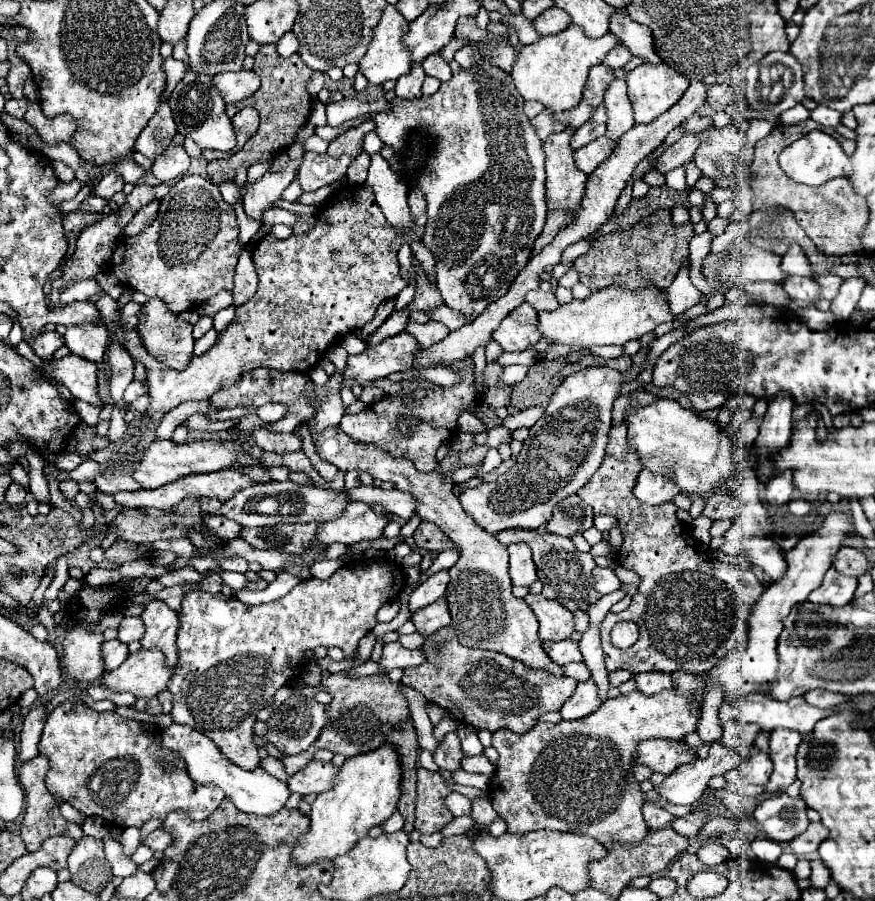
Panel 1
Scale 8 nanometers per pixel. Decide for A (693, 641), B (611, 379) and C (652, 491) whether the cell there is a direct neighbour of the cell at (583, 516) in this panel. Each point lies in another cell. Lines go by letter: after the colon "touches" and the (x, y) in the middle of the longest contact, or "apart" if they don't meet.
A: touches (586, 503)
B: touches (556, 506)
C: apart

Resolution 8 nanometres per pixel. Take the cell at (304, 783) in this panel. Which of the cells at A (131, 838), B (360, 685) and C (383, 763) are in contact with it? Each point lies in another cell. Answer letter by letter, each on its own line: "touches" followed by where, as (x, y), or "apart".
A: apart
B: touches (300, 768)
C: touches (333, 782)

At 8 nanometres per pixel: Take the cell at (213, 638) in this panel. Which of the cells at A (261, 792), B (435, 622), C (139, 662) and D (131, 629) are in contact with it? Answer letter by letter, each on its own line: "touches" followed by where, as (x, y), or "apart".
A: touches (216, 746)
B: apart
C: touches (171, 677)
D: apart

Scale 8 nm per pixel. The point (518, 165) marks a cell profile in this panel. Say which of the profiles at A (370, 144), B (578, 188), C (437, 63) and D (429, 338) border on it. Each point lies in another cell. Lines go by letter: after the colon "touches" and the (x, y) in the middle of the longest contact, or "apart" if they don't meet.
A: touches (379, 136)
B: touches (544, 177)
C: touches (449, 79)
D: touches (442, 323)

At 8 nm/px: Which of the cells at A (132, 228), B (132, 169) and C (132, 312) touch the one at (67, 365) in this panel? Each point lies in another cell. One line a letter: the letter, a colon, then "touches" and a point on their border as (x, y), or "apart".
A: apart
B: apart
C: apart

